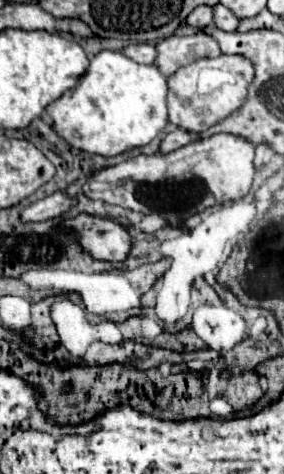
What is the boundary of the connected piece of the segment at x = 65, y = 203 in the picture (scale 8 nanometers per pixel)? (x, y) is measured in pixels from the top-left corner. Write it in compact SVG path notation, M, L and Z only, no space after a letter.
M55 191L53 195L31 203L23 213L21 213L21 221L47 221L47 219L55 219L61 217L63 213L67 213L73 205L77 205L77 197L69 197L65 191Z

